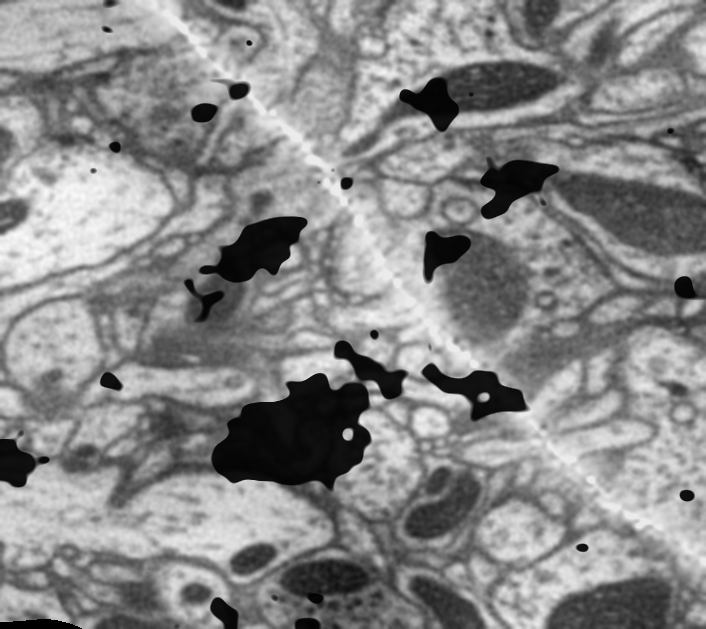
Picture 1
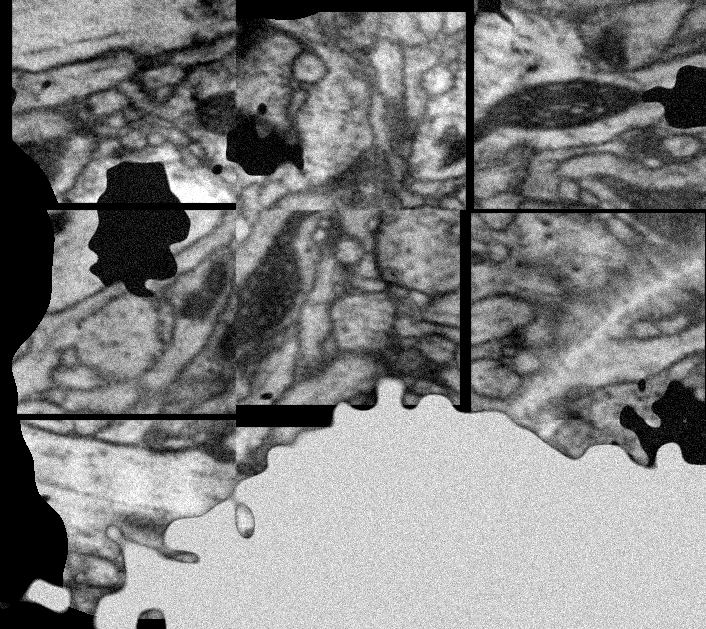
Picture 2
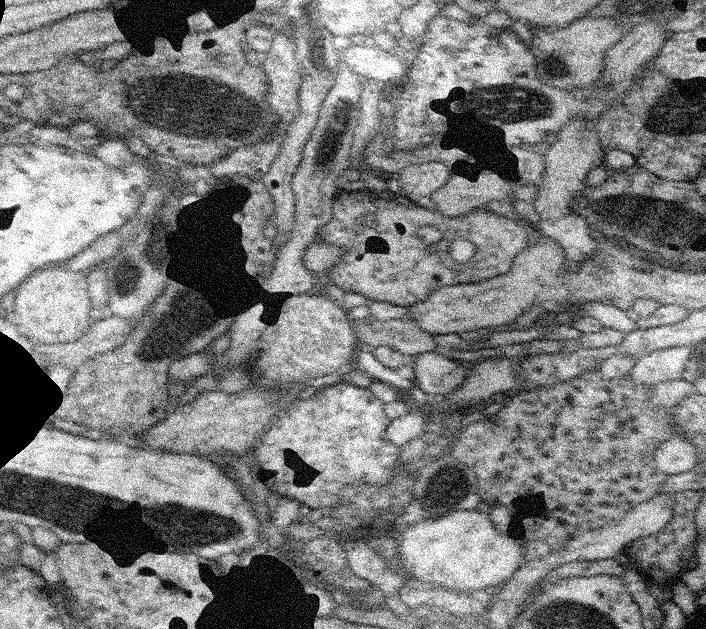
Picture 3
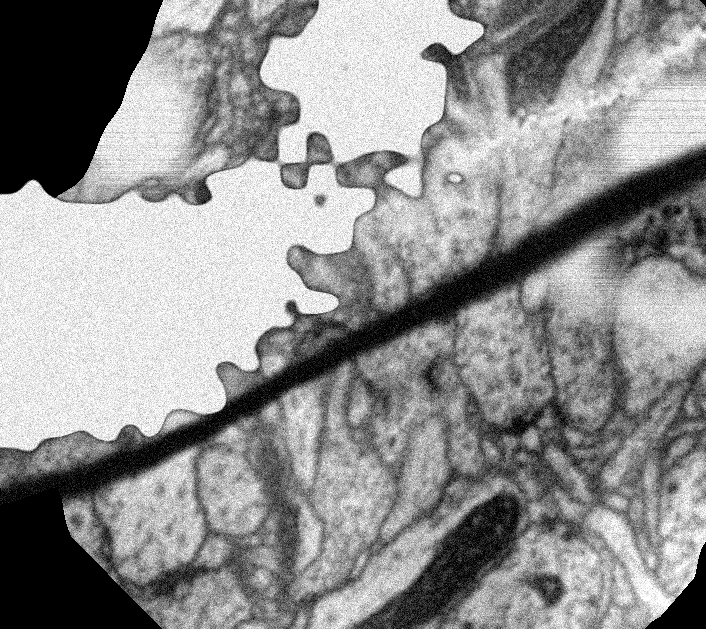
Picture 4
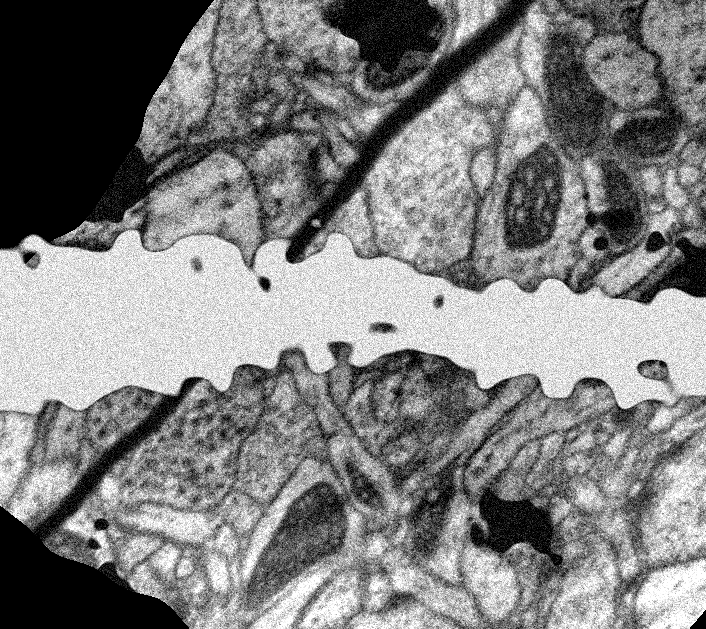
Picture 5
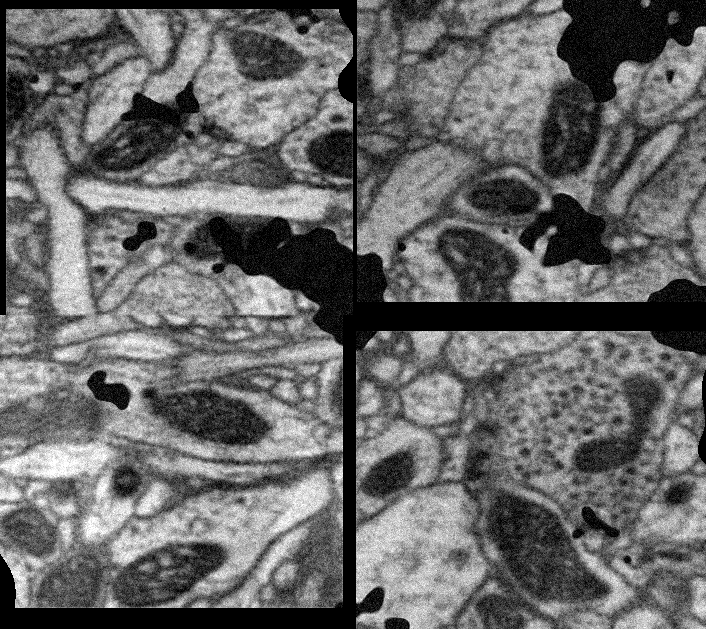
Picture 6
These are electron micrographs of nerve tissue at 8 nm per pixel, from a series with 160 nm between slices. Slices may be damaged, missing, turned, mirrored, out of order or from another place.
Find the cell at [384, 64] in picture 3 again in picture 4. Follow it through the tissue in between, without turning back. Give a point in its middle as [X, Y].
[212, 160]

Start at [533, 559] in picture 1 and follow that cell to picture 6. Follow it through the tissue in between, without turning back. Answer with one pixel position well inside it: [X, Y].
[405, 575]

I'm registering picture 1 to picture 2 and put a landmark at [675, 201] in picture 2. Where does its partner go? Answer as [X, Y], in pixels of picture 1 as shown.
[598, 183]

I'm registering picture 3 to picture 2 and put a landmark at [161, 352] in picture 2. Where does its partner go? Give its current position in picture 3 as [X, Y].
[92, 333]

